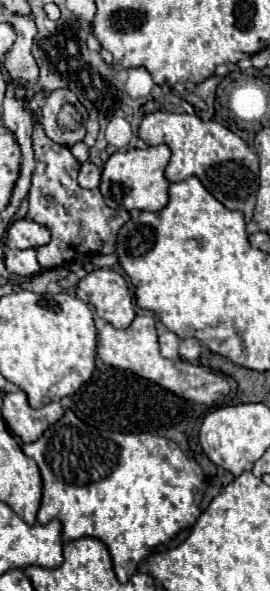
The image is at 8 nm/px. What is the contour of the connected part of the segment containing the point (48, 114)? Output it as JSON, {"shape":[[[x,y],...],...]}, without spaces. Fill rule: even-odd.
{"shape":[[[57,89],[57,91],[53,91],[53,93],[45,99],[45,105],[43,105],[43,109],[41,109],[41,125],[43,125],[43,129],[45,129],[45,135],[47,135],[49,139],[53,139],[55,143],[73,147],[75,143],[83,141],[83,137],[85,137],[85,125],[83,125],[83,123],[85,123],[85,109],[83,109],[83,105],[77,101],[77,97],[75,97],[71,91],[67,91],[67,89]],[[65,103],[71,103],[73,107],[77,107],[77,111],[79,111],[81,117],[83,117],[83,121],[77,125],[75,131],[65,131],[65,129],[61,129],[61,125],[59,125],[59,113],[61,113],[61,109],[63,109]]]}

